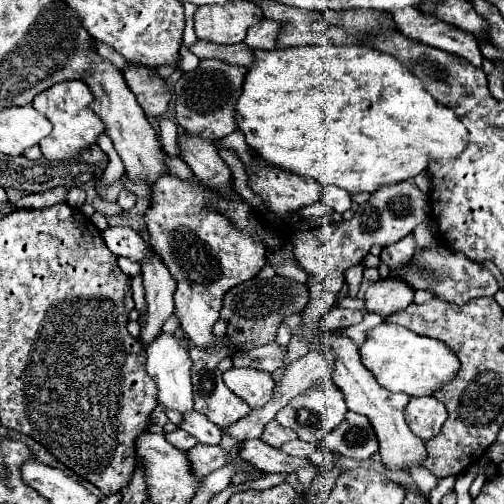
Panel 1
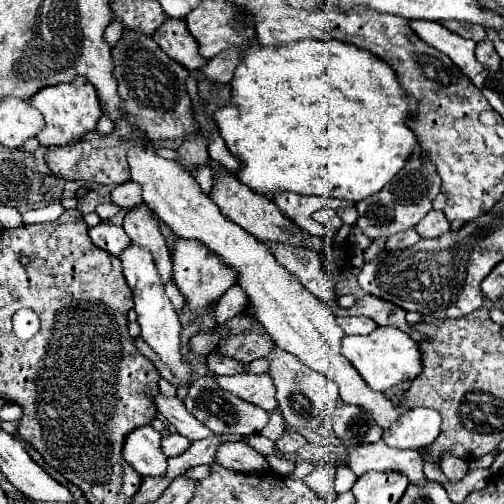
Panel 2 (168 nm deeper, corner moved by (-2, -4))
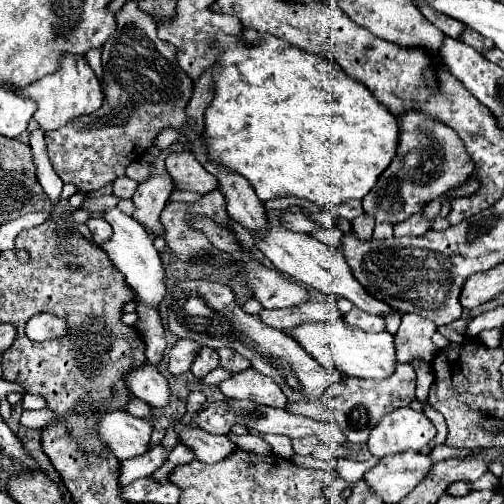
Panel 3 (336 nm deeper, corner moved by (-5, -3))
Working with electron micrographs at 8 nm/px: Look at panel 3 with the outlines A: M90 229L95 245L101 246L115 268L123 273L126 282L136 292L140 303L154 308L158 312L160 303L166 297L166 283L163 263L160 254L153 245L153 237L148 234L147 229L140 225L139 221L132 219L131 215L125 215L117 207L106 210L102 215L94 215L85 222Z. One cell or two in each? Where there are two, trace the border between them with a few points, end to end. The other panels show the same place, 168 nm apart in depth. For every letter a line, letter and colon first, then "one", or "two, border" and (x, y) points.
A: two, border (103, 215), (103, 218), (111, 226), (112, 232), (101, 246)

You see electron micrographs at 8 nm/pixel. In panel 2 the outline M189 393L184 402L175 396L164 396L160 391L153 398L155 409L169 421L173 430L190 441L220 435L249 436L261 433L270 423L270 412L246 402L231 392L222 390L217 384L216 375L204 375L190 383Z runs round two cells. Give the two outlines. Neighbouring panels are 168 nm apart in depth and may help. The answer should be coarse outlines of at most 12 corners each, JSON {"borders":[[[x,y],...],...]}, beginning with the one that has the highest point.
{"borders":[[[216,375],[190,383],[187,411],[217,436],[249,436],[270,412],[222,390]],[[160,391],[155,409],[190,441],[216,437],[175,396]]]}

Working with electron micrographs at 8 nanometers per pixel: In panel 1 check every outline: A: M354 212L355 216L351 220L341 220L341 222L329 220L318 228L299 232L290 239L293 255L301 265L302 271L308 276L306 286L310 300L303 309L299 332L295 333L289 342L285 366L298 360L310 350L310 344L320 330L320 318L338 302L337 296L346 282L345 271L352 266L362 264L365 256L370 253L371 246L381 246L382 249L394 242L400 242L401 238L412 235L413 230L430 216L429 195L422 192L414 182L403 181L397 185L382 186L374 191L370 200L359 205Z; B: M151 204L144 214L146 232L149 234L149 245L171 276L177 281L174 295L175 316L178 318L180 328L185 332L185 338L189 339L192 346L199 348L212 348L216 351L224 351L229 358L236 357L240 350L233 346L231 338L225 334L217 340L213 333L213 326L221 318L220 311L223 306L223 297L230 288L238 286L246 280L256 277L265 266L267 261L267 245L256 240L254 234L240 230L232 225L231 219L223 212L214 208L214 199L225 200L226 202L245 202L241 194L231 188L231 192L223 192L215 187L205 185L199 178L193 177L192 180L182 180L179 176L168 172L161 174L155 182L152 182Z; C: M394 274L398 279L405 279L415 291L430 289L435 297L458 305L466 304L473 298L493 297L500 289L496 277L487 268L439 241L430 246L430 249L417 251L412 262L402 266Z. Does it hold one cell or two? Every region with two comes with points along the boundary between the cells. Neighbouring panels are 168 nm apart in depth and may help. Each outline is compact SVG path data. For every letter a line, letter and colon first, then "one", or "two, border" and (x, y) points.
A: one
B: one
C: one

